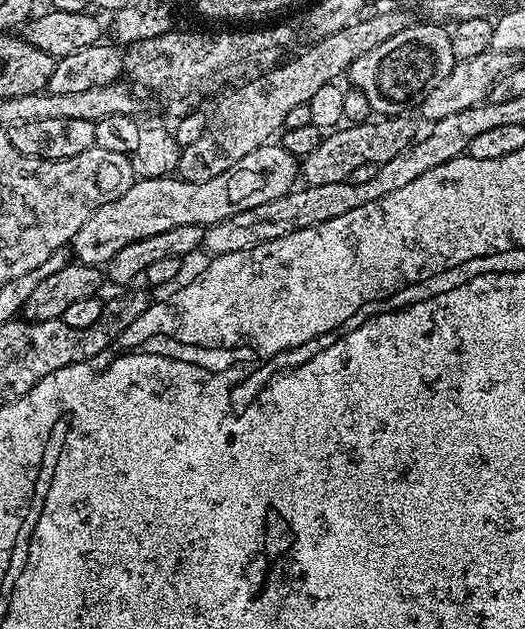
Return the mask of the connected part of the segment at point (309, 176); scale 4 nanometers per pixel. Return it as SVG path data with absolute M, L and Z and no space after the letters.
M380 116L375 120L354 122L325 133L318 148L314 148L314 152L302 160L303 181L309 186L346 182L351 179L354 168L359 168L361 164L381 166L386 160L394 160L394 156L412 145L417 137L418 131L410 119L408 116Z

